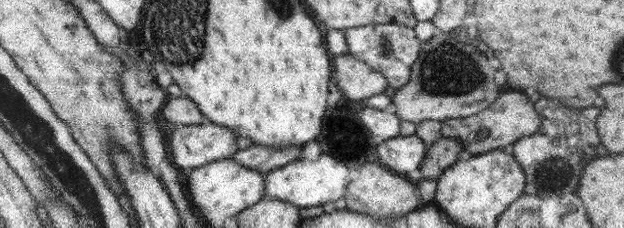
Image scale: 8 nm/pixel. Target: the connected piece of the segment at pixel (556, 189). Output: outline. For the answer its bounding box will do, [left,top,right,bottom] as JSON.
[508,97,601,200]

